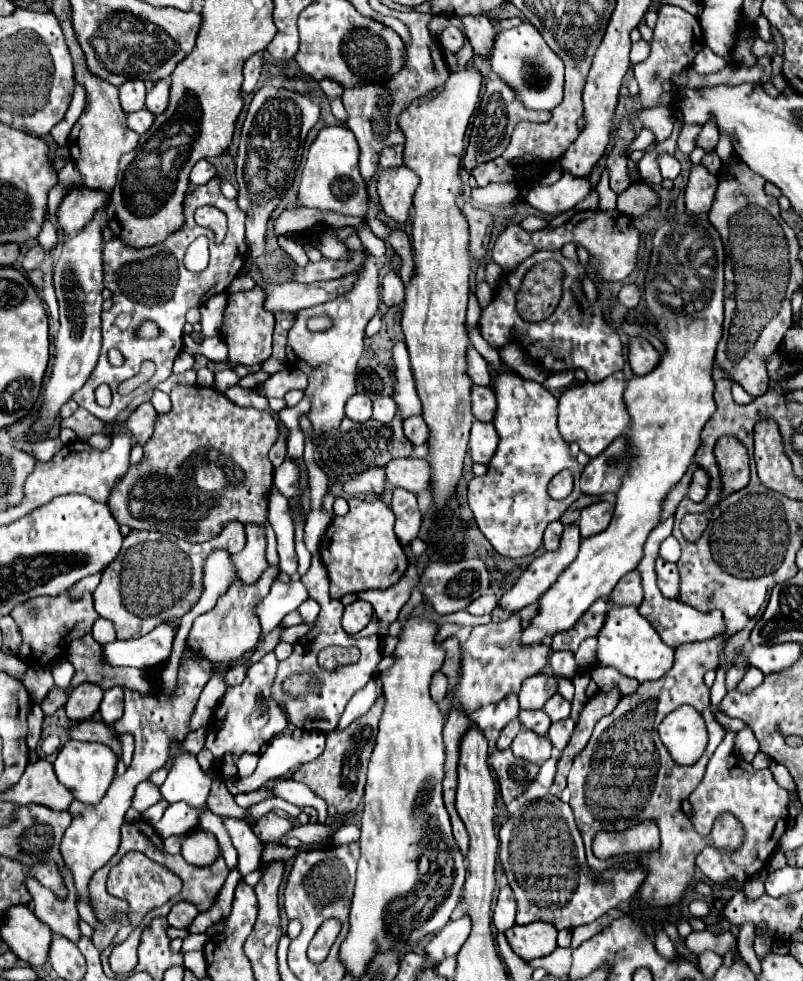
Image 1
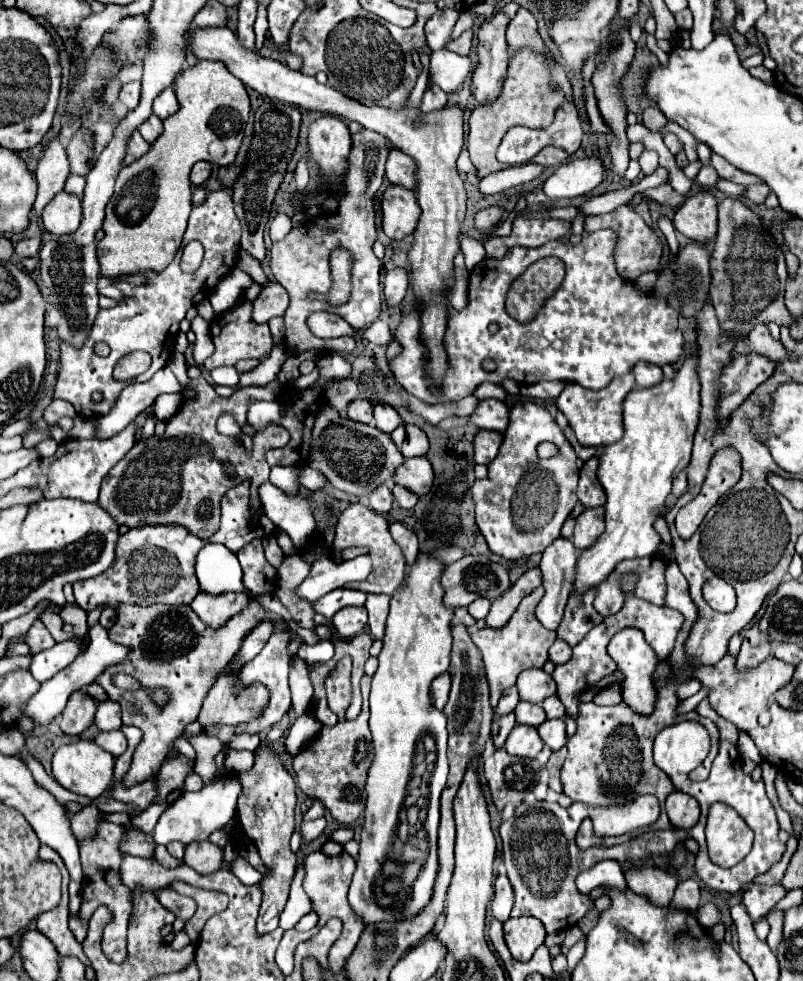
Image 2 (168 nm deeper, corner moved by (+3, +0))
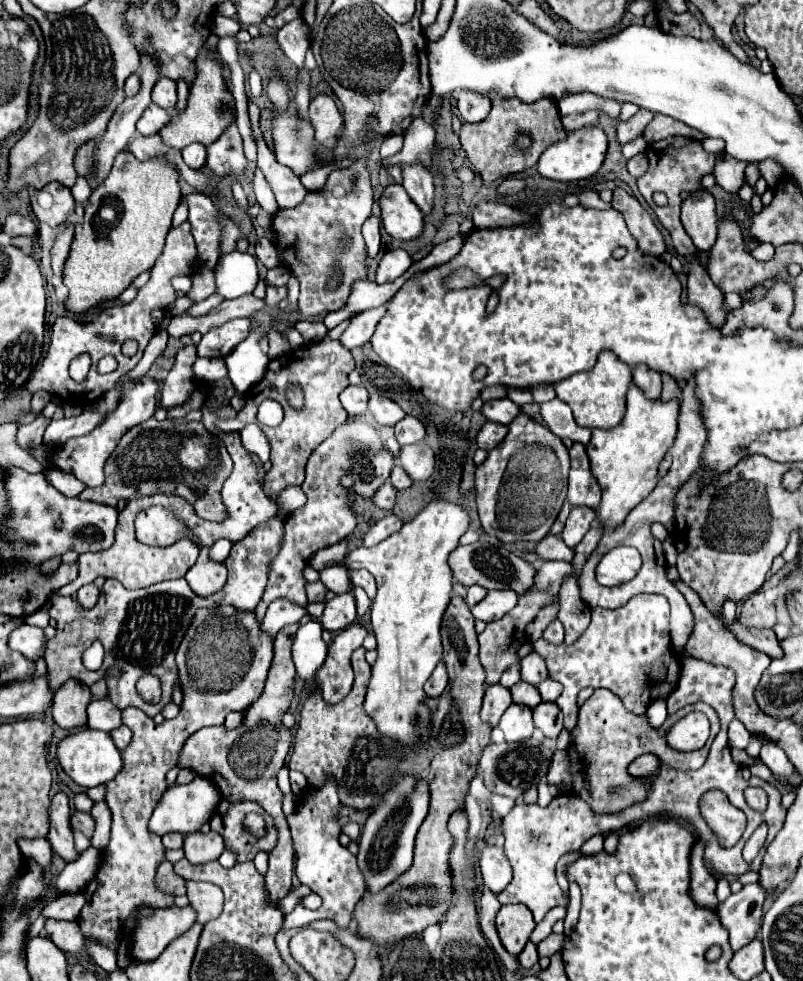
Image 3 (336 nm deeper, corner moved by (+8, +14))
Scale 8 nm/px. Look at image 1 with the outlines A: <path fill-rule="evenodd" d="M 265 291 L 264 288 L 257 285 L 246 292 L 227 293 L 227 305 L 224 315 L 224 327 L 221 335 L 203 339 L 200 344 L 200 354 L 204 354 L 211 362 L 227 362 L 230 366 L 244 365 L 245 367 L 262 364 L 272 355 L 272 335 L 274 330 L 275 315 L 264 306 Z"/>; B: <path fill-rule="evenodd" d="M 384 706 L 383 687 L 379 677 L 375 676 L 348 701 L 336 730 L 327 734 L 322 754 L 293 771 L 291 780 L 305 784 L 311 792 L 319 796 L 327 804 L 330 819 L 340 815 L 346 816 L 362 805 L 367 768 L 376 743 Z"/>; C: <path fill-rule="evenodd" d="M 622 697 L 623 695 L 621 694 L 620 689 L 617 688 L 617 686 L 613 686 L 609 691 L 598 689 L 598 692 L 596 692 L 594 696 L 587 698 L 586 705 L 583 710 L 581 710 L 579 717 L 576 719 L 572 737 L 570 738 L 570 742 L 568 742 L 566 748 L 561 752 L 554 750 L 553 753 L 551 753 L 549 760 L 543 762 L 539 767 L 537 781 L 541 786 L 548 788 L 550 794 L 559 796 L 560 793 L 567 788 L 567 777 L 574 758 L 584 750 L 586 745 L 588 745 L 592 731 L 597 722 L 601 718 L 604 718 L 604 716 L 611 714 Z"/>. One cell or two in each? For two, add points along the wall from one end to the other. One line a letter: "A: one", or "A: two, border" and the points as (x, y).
A: two, border (221, 335), (227, 345), (227, 358), (229, 362)
B: two, border (382, 696), (380, 695), (363, 714), (353, 719), (341, 730), (336, 730)
C: two, border (560, 752), (556, 771), (549, 789)

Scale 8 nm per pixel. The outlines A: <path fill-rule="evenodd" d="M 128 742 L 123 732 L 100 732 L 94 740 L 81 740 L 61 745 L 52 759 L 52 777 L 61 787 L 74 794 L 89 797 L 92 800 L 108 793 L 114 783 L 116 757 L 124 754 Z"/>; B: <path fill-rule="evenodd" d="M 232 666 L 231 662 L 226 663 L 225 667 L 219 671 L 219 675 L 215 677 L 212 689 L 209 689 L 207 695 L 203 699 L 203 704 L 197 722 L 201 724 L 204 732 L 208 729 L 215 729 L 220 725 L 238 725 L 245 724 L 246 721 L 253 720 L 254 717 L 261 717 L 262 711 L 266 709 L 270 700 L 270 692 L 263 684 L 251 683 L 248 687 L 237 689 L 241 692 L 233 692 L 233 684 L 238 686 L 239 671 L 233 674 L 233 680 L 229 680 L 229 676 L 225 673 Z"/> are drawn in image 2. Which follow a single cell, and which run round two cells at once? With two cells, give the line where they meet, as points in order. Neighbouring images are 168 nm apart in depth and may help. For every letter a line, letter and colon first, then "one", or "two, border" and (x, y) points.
A: two, border (94, 740), (104, 749), (115, 757)
B: one

